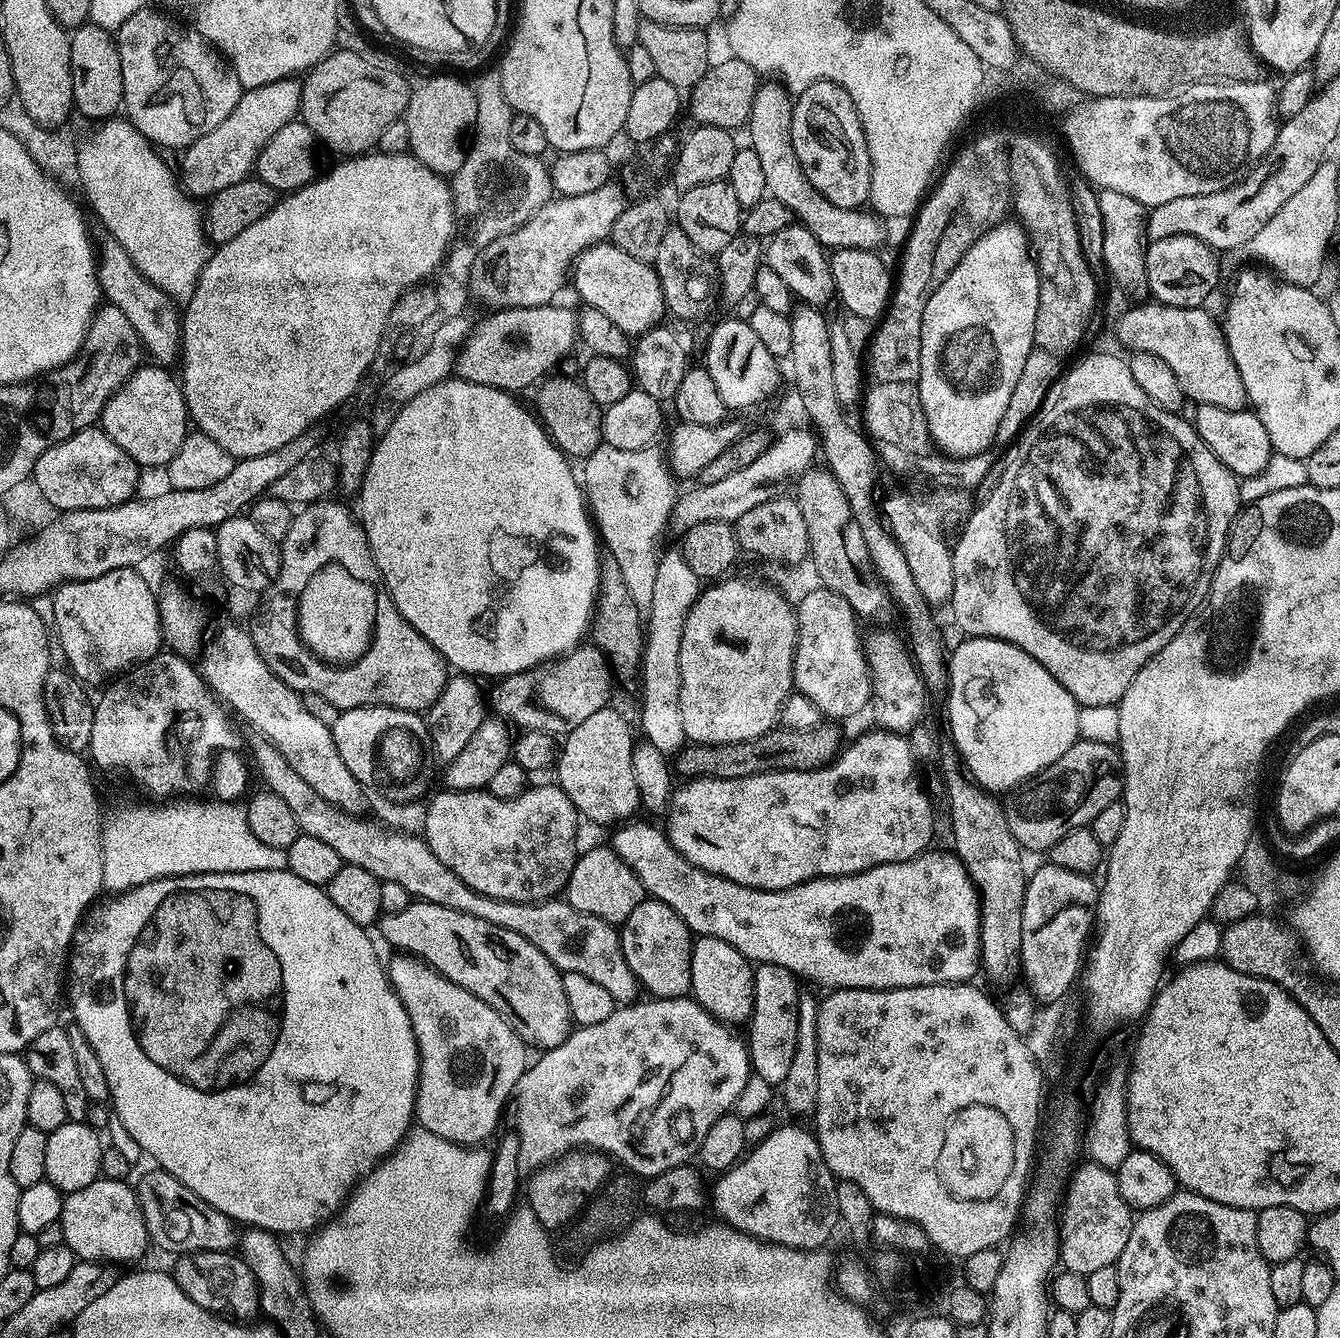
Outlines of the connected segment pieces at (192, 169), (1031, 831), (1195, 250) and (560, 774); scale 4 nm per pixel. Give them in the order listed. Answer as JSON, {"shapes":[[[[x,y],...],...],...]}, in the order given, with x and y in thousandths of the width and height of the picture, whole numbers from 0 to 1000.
{"shapes":[[[[220,59],[208,60],[199,65],[183,67],[178,73],[178,79],[172,84],[155,100],[146,104],[137,113],[133,133],[137,143],[151,149],[157,148],[169,139],[173,139],[186,132],[190,126],[191,117],[210,96],[217,92],[223,84],[225,73],[224,63]]],[[[805,552],[761,593],[751,604],[754,623],[757,623],[762,635],[767,636],[768,634],[770,637],[779,638],[787,632],[787,629],[790,629],[790,626],[799,623],[799,620],[813,618],[822,605],[838,596],[839,569],[831,557]]],[[[877,176],[857,182],[854,186],[857,217],[860,225],[872,230],[895,230],[910,209],[908,189],[894,178]]],[[[454,528],[446,531],[446,534],[440,534],[437,540],[428,543],[428,546],[420,551],[416,559],[416,564],[413,569],[414,585],[420,590],[425,599],[428,599],[431,607],[437,614],[443,613],[445,616],[455,616],[466,614],[478,603],[476,587],[473,584],[473,552],[472,553],[472,544],[469,538],[463,532],[459,532],[459,528]]]]}

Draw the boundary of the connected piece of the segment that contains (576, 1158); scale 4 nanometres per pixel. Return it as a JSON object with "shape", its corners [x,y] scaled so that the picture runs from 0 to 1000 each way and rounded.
{"shape":[[[431,859],[405,873],[396,877],[394,885],[393,902],[410,919],[420,919],[426,916],[436,904],[437,900],[448,890],[449,886],[454,881],[454,865],[441,859]]]}

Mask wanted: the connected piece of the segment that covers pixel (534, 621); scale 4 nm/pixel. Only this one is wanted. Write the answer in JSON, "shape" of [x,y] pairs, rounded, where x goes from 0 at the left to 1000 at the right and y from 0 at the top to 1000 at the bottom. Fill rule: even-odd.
{"shape":[[[335,283],[330,285],[327,288],[321,288],[319,291],[312,294],[310,297],[307,297],[296,312],[292,316],[290,321],[287,325],[284,325],[281,330],[281,336],[276,342],[276,348],[273,351],[273,357],[270,360],[267,368],[267,374],[269,374],[269,383],[267,382],[267,391],[271,395],[273,402],[275,403],[275,410],[278,412],[279,420],[284,427],[283,433],[285,434],[286,439],[290,440],[290,445],[294,450],[294,453],[300,459],[300,462],[303,462],[303,465],[306,465],[306,468],[309,468],[309,471],[312,471],[312,474],[315,474],[315,477],[318,477],[318,480],[321,480],[321,483],[324,483],[324,486],[327,486],[327,489],[331,493],[332,497],[337,498],[343,504],[349,504],[353,507],[359,507],[358,505],[367,505],[366,507],[375,507],[381,504],[387,504],[392,502],[401,497],[414,494],[416,492],[420,492],[427,488],[434,481],[434,479],[440,475],[440,467],[443,463],[443,455],[446,454],[446,445],[448,443],[448,422],[449,419],[449,410],[446,406],[446,398],[443,394],[443,389],[440,388],[440,380],[437,376],[436,365],[434,359],[427,354],[425,342],[416,335],[415,331],[409,326],[406,321],[406,318],[396,307],[394,308],[387,302],[386,297],[381,293],[375,293],[371,290],[366,288],[357,288],[350,284],[343,283]]]}

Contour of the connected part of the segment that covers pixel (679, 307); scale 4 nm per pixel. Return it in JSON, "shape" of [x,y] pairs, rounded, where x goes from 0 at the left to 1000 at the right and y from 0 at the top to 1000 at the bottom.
{"shape":[[[499,169],[494,178],[488,200],[495,217],[496,231],[500,235],[501,233],[507,239],[522,239],[531,232],[536,212],[535,195],[518,184],[518,181],[512,178],[512,172]]]}

